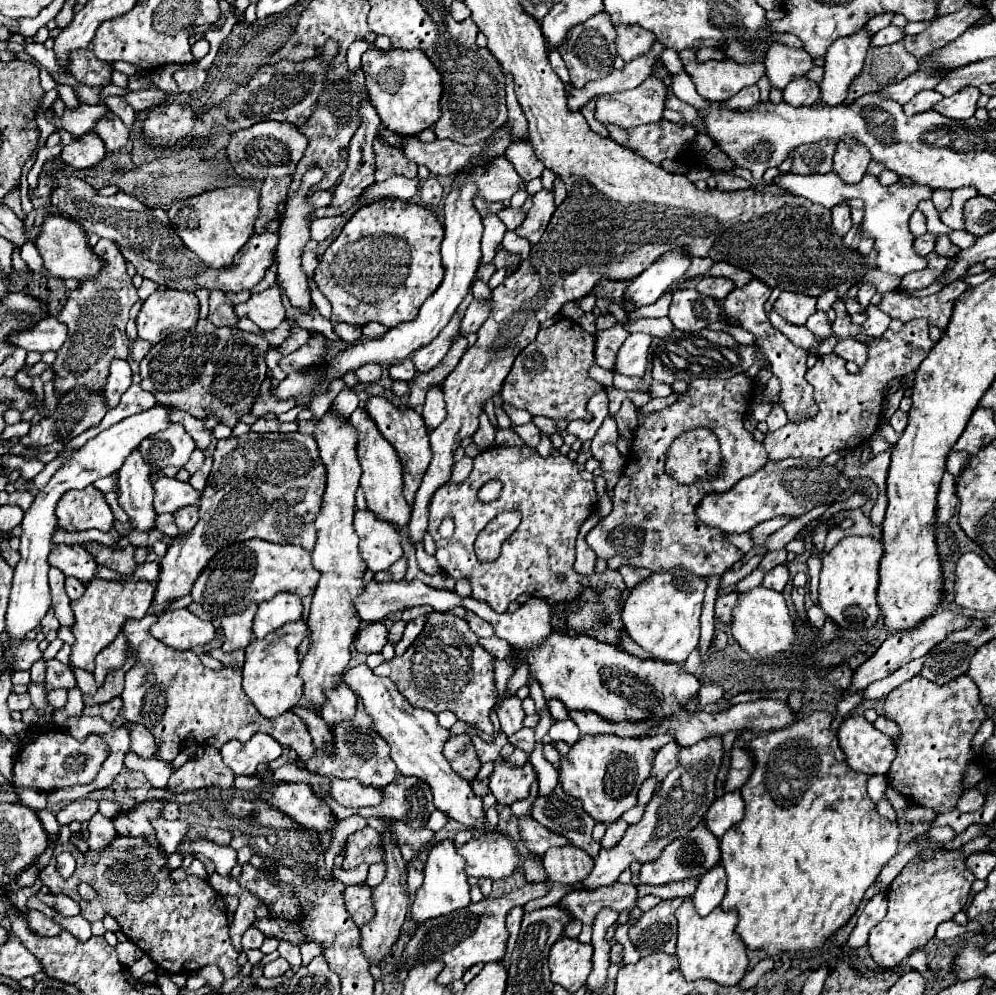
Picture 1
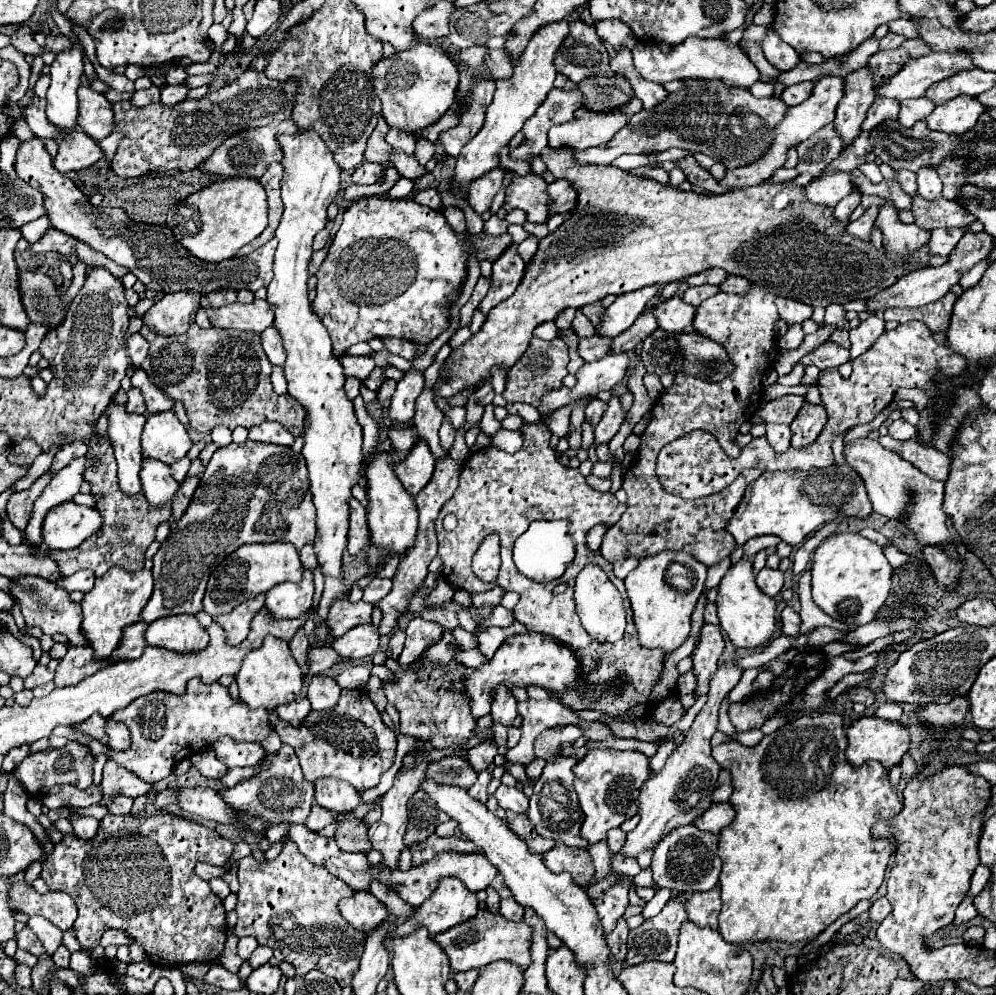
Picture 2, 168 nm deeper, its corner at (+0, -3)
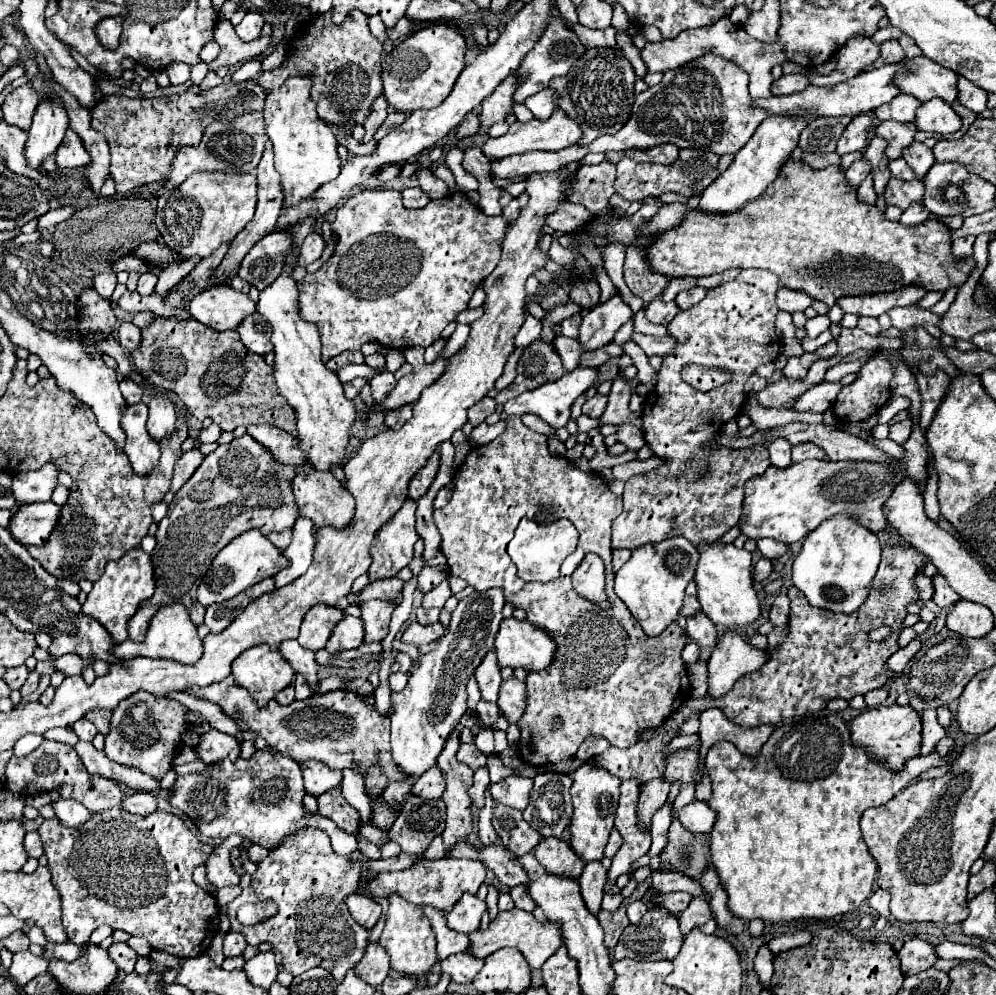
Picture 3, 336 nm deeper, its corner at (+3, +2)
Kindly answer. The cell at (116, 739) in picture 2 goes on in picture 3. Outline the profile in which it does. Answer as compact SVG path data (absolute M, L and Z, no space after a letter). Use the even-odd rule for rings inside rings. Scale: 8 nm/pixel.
M94 709L86 715L86 719L92 721L102 735L108 735L108 731L110 731L110 717L112 717L112 713L106 709Z

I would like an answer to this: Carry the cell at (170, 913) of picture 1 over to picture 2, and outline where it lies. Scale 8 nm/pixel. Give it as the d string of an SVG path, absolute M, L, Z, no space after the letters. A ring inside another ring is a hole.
M105 816L99 822L99 834L95 834L91 842L83 842L73 834L63 834L63 840L55 844L53 852L45 860L41 878L49 890L67 892L75 900L79 916L73 930L81 946L93 950L95 938L109 928L117 928L125 930L135 942L139 942L149 958L161 964L159 968L175 968L185 962L215 960L223 950L227 932L223 902L211 892L209 884L193 872L193 868L197 862L221 866L232 852L231 840L225 840L203 824L181 816Z

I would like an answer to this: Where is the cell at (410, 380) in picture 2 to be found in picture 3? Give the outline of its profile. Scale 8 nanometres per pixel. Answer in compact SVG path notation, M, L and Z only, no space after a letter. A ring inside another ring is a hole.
M410 403L402 405L402 407L396 407L396 409L390 409L384 417L384 423L388 427L396 429L396 425L404 425L404 421L408 421L412 417L412 411L414 411L414 405L410 405Z

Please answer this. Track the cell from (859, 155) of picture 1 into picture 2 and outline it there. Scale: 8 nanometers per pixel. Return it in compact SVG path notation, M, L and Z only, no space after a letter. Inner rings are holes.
M859 68L845 78L845 94L837 106L835 130L843 138L843 144L851 144L861 134L861 124L867 116L871 102L875 100L875 82L871 70Z

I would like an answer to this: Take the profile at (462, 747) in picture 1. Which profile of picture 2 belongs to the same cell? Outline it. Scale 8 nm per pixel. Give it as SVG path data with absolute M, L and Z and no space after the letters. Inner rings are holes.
M447 756L447 758L441 758L439 762L429 764L427 776L439 784L449 784L449 786L459 786L459 788L471 788L477 778L469 762L457 756Z

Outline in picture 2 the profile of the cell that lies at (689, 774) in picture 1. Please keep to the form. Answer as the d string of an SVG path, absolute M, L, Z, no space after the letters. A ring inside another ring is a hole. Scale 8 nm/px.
M735 658L735 660L721 662L717 672L711 676L707 704L701 708L701 712L695 718L691 730L685 734L683 744L667 758L661 772L657 772L655 776L651 776L643 784L643 790L637 798L641 820L639 820L637 828L627 834L627 842L625 842L625 846L621 848L619 854L635 858L639 852L643 852L647 848L655 848L659 844L659 840L671 828L693 824L693 820L697 816L701 816L711 806L711 792L715 790L715 782L717 782L717 776L719 776L721 768L711 756L711 744L709 742L711 742L711 736L717 730L719 706L725 700L725 696L737 686L741 674L743 674L743 668L737 666L737 658Z

